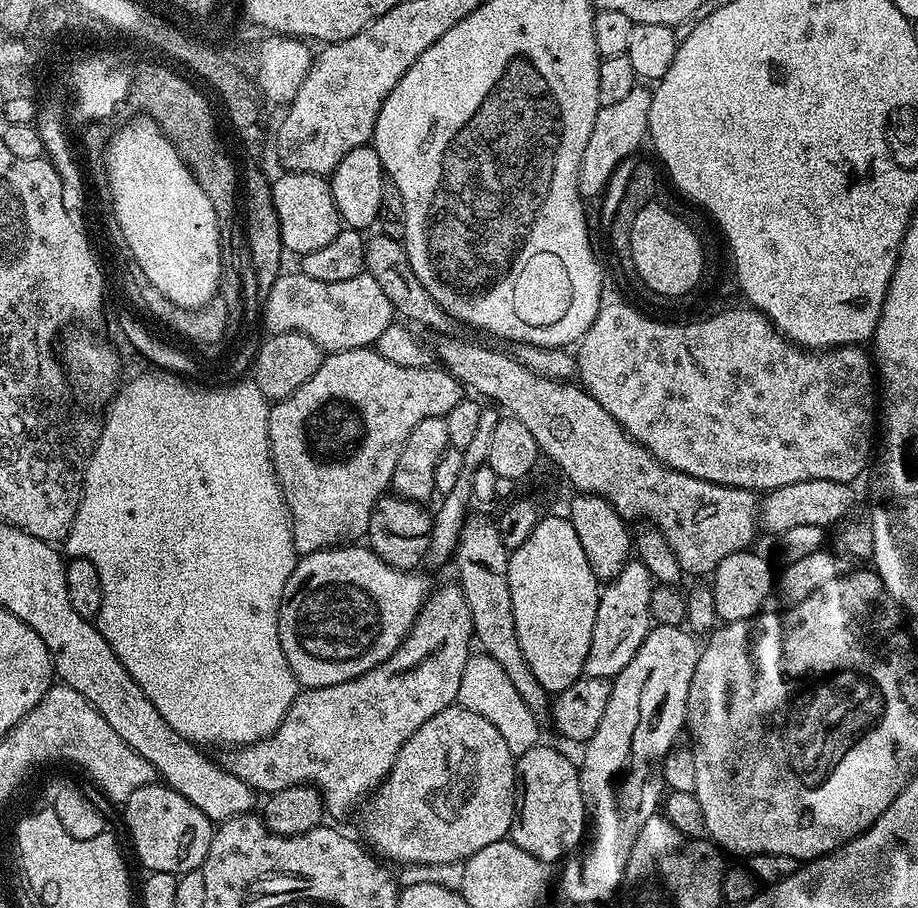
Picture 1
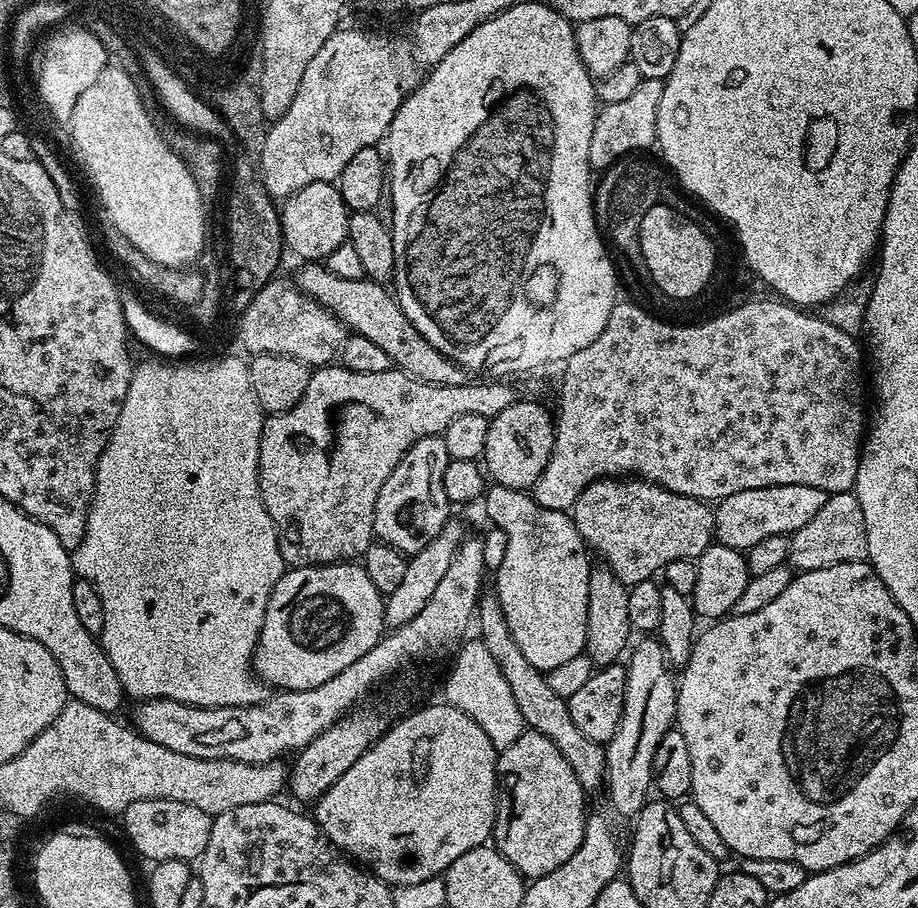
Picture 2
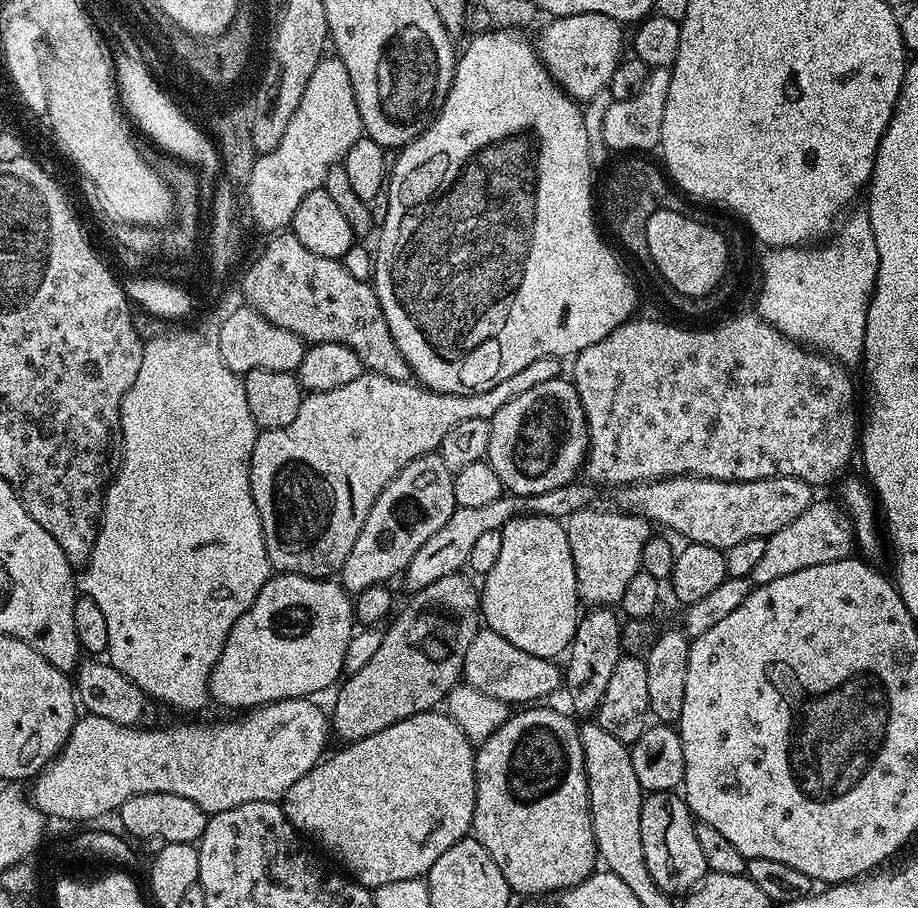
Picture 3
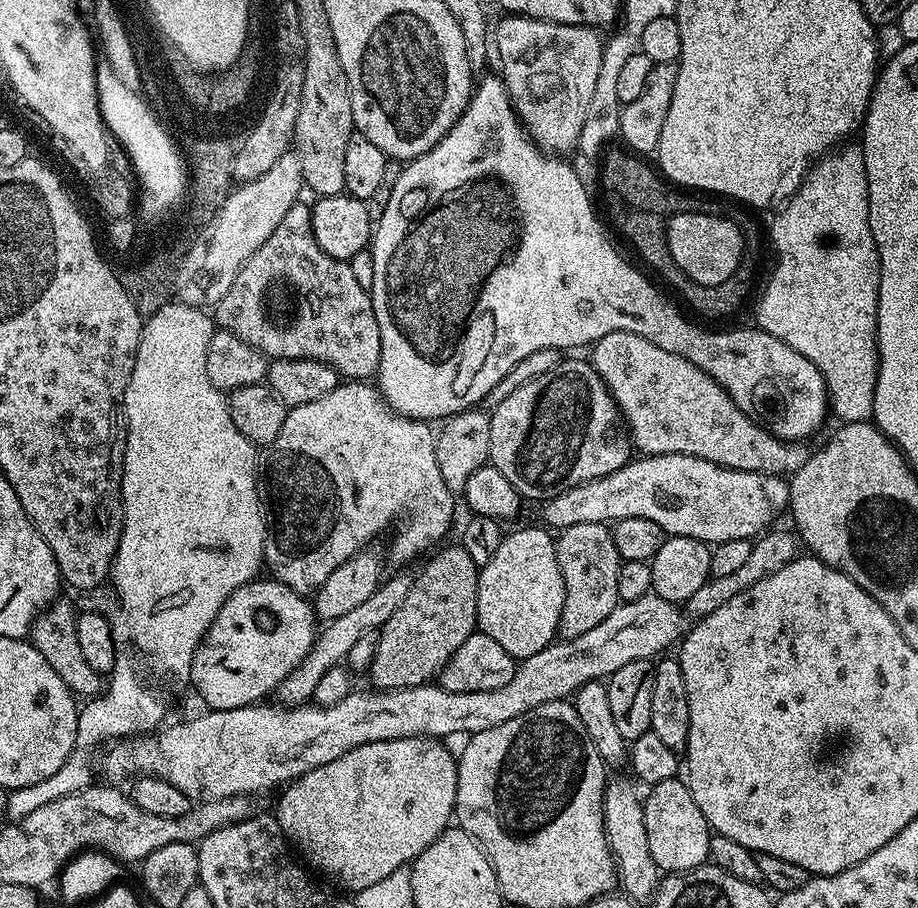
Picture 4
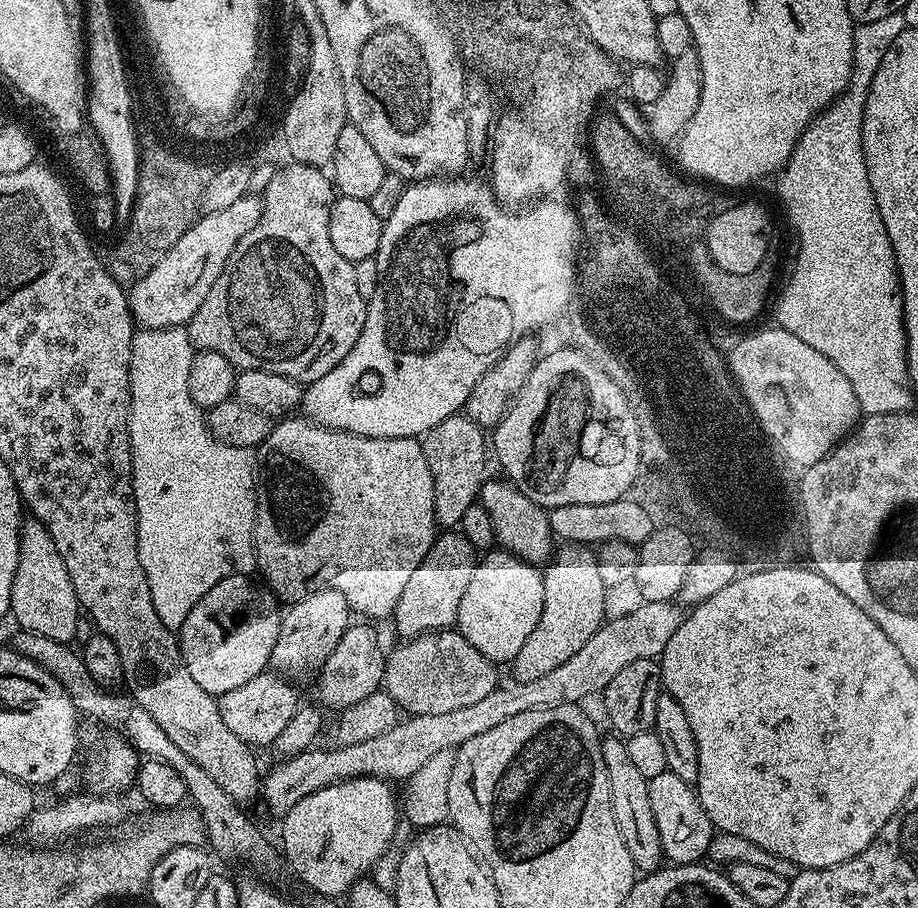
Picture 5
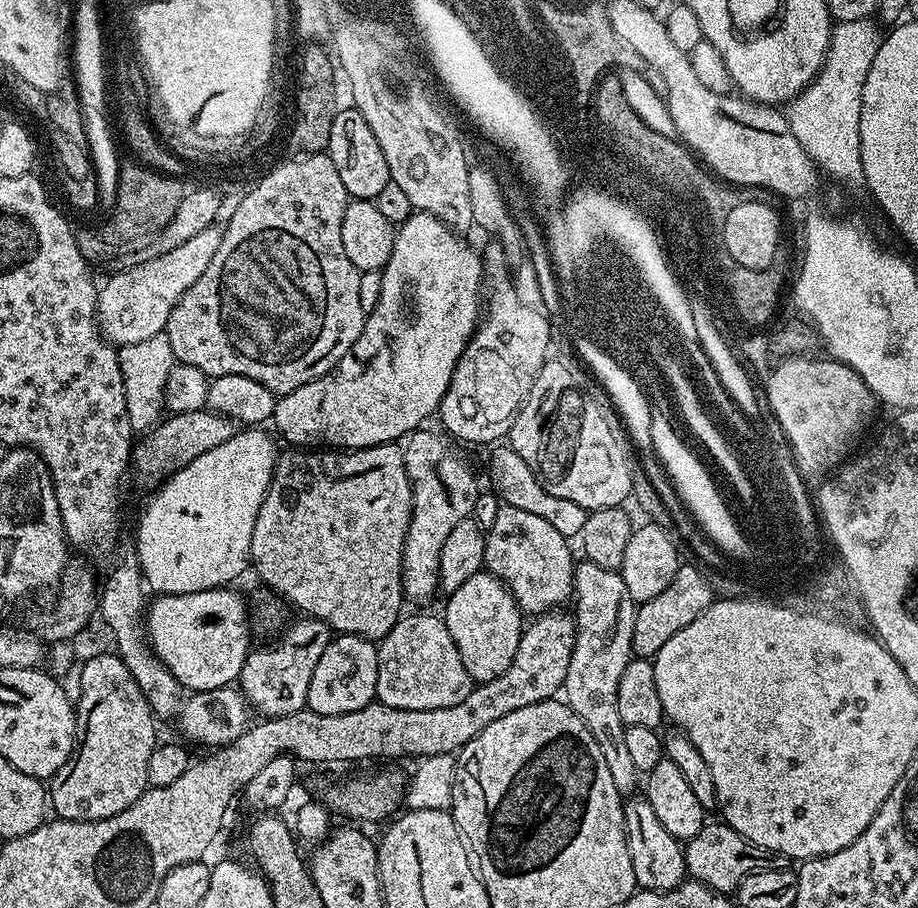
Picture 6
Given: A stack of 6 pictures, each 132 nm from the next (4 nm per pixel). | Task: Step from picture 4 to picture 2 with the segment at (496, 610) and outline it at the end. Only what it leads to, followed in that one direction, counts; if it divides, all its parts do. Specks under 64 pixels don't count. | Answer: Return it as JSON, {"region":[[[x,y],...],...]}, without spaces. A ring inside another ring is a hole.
{"region":[[[493,483],[482,497],[483,504],[485,514],[492,519],[491,523],[495,527],[501,528],[506,534],[506,558],[502,558],[502,566],[494,569],[494,576],[496,576],[496,588],[494,588],[494,592],[498,598],[498,602],[502,606],[502,614],[506,616],[506,626],[510,626],[510,634],[514,636],[514,642],[518,642],[518,650],[522,650],[522,654],[526,654],[526,662],[530,662],[530,666],[534,666],[539,672],[546,674],[550,670],[554,670],[554,666],[563,666],[564,663],[570,662],[570,658],[581,655],[585,651],[588,642],[586,638],[588,579],[593,569],[593,565],[591,563],[588,564],[590,549],[578,534],[578,530],[574,526],[574,522],[568,512],[546,510],[542,506],[538,506],[538,502],[527,491],[519,488],[507,488],[501,484]]]}

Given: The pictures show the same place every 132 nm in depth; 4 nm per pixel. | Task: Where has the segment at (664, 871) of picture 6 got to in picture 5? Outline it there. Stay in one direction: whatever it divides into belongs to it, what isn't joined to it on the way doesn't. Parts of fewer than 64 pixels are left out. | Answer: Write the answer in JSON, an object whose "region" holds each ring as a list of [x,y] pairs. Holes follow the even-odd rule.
{"region":[[[608,734],[600,741],[602,762],[606,762],[606,778],[610,782],[610,806],[614,806],[614,822],[618,822],[618,834],[630,850],[637,869],[647,874],[656,871],[665,863],[662,850],[662,838],[658,838],[658,826],[654,822],[654,809],[650,806],[648,780],[632,763],[629,751],[626,750],[626,739],[616,734]]]}

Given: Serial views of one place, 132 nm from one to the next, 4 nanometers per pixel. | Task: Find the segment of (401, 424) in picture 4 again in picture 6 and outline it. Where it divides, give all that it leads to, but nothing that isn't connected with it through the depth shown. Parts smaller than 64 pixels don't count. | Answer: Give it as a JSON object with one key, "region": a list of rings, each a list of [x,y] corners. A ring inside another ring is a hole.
{"region":[[[399,443],[379,444],[369,448],[351,450],[288,450],[281,451],[276,458],[274,474],[268,487],[262,510],[258,510],[258,522],[254,522],[251,567],[265,580],[267,587],[283,598],[289,605],[301,608],[313,620],[326,622],[333,633],[346,636],[364,636],[367,640],[379,642],[396,625],[402,615],[400,604],[405,603],[404,588],[400,585],[402,550],[406,542],[406,530],[412,517],[412,483],[406,474],[404,449]]]}

